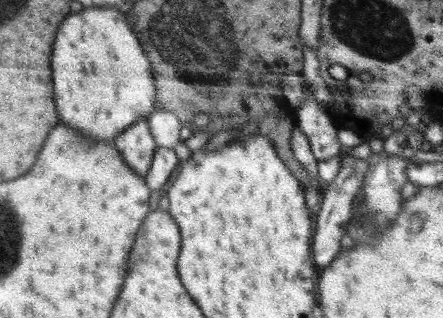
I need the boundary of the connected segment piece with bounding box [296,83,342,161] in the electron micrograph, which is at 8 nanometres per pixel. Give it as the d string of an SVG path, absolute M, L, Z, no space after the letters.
M305 83L305 100L297 109L297 127L308 137L311 151L317 161L340 156L341 144L338 141L338 128L331 116L326 116L310 93Z

